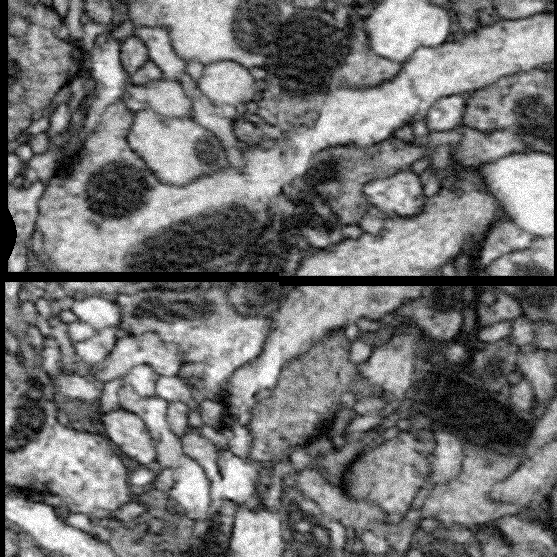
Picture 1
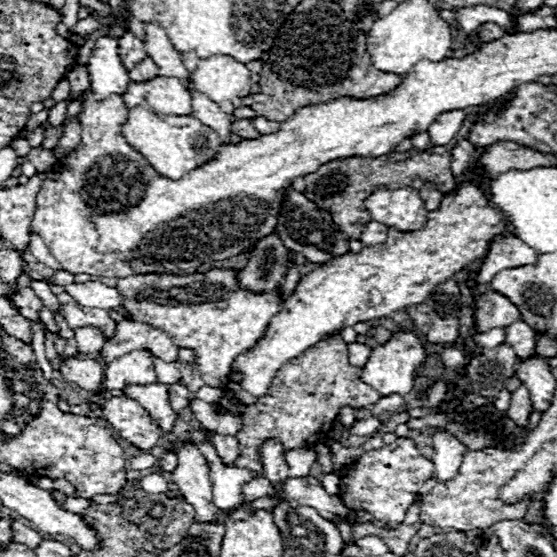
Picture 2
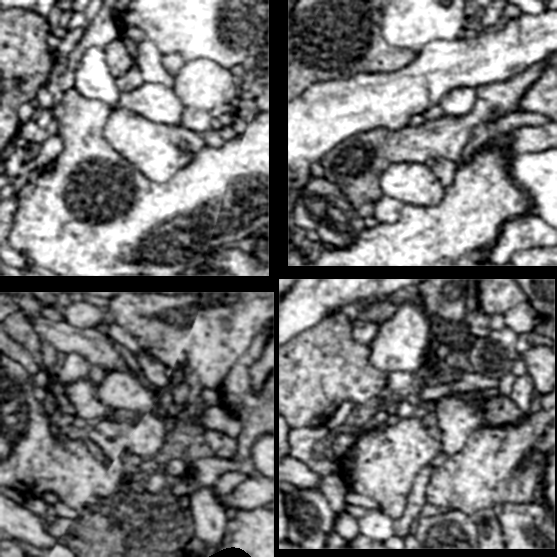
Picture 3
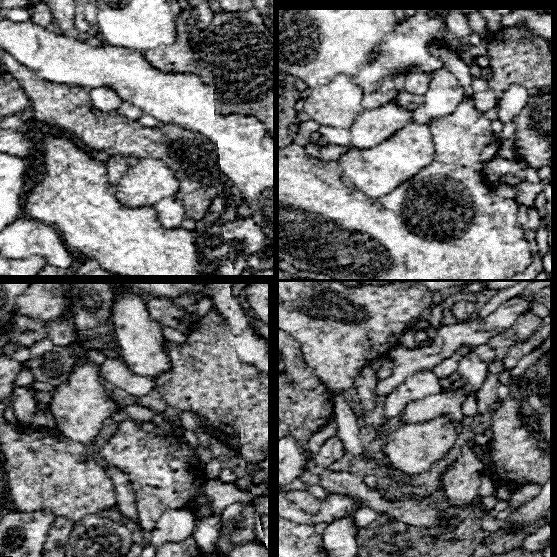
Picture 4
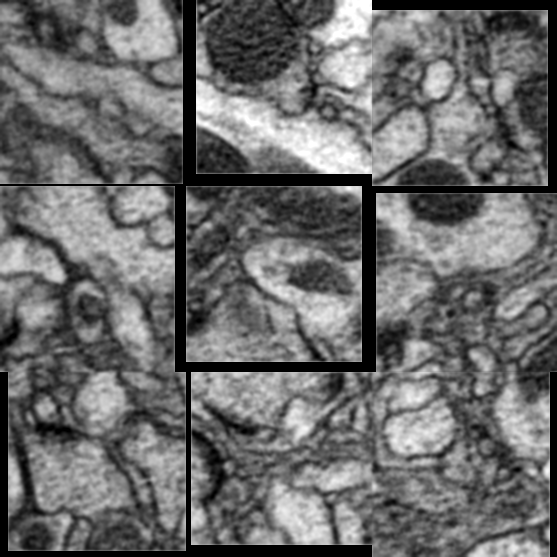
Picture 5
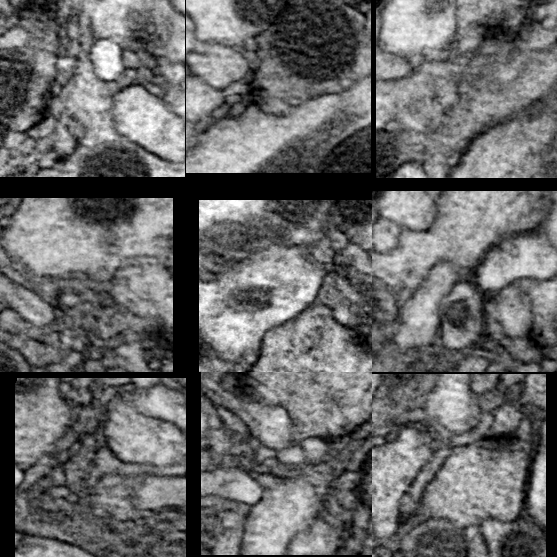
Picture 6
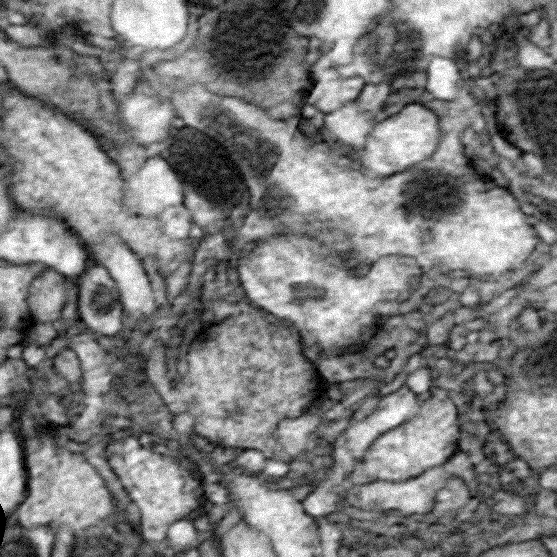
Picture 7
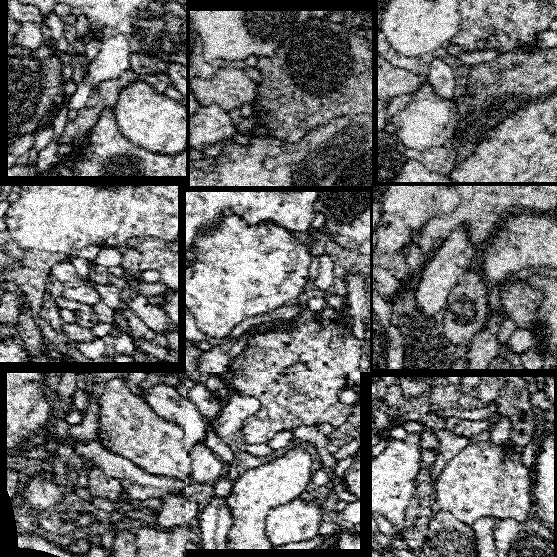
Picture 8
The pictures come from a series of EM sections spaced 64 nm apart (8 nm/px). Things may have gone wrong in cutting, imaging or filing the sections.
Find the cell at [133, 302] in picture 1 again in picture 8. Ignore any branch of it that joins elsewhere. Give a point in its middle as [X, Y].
[240, 272]

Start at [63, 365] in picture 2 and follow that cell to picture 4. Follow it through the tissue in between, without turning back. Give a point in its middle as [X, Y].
[449, 403]

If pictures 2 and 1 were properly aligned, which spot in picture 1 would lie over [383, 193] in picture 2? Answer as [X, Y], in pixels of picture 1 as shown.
[383, 178]

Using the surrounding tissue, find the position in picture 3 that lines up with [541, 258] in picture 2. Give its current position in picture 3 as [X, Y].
[554, 237]

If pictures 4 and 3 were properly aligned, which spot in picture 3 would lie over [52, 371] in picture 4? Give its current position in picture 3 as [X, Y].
[494, 362]

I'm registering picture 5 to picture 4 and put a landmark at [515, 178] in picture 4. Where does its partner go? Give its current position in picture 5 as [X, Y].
[510, 164]

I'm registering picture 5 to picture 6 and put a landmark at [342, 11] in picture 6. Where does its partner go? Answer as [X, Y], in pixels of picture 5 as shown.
[223, 12]

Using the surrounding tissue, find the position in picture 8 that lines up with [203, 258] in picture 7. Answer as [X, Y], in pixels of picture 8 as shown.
[358, 275]

